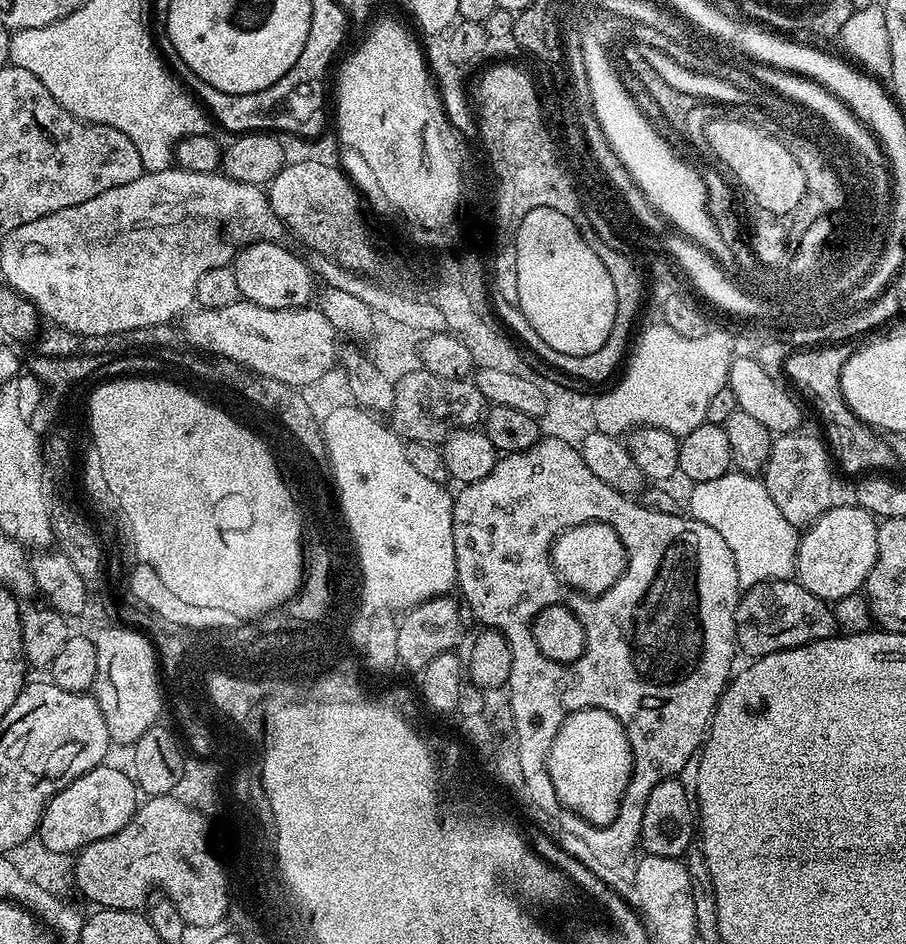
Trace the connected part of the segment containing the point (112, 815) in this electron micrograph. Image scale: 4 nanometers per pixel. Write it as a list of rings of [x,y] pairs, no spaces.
[[[108,767],[90,770],[53,794],[52,801],[44,808],[38,829],[43,846],[52,851],[75,854],[90,842],[110,838],[127,826],[138,807],[138,788],[127,771]]]

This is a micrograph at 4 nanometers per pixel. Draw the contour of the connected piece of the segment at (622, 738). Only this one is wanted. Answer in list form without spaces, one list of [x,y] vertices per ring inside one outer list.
[[[583,708],[565,716],[545,760],[545,769],[562,805],[594,827],[609,825],[616,819],[632,768],[633,754],[625,728],[616,716],[601,708]]]

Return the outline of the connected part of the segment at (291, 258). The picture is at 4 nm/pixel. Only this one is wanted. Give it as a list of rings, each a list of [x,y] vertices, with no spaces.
[[[265,240],[247,245],[237,252],[234,267],[240,295],[252,304],[282,310],[305,307],[313,299],[314,277],[308,268],[307,259],[290,254],[290,250],[282,250],[282,246]]]

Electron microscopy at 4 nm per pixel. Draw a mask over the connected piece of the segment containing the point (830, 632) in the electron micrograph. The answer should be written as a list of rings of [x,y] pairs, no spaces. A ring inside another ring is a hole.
[[[795,579],[770,580],[749,587],[736,605],[736,643],[748,658],[829,640],[837,635],[836,619],[829,601],[820,600]]]

